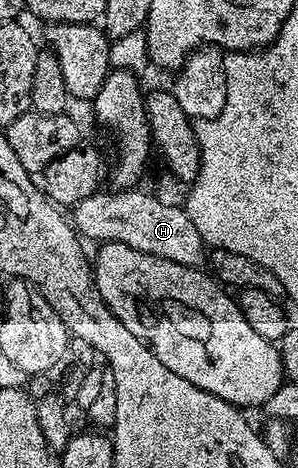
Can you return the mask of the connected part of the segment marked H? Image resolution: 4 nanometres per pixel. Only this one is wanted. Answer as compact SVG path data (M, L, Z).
M141 187L108 192L95 192L72 206L71 224L82 238L90 237L93 243L127 243L127 247L135 247L135 251L143 251L159 259L171 259L171 263L180 265L201 267L206 264L207 246L180 204L168 205L144 193Z

